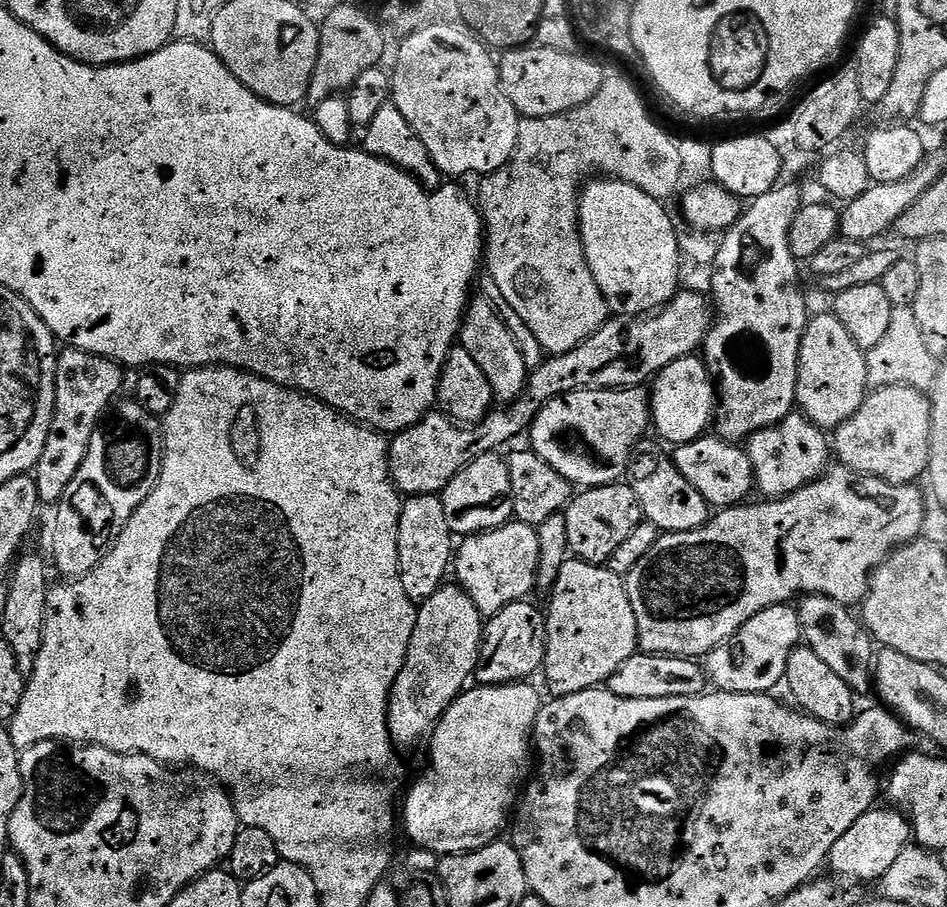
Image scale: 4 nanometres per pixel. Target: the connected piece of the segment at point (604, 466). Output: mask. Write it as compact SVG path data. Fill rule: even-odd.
M626 388L622 392L610 390L571 392L554 398L536 415L536 420L530 429L530 437L532 436L530 448L577 489L601 488L607 484L617 483L627 473L630 461L637 451L636 443L643 438L644 431L649 431L649 428L650 396L644 388Z

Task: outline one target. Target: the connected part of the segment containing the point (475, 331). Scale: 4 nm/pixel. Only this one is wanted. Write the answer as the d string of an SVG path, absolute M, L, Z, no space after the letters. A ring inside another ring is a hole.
M483 294L473 295L465 308L458 344L466 350L466 354L470 354L470 358L474 358L474 362L478 362L482 374L486 374L492 387L492 399L497 405L515 404L523 396L525 388L528 387L530 370L514 334L510 334L498 310L494 310L492 303Z

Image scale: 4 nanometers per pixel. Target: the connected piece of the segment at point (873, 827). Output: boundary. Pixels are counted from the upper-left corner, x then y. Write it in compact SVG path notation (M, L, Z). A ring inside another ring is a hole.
M888 806L880 807L873 807L871 812L862 814L862 818L858 818L858 822L854 822L854 826L850 826L850 830L846 830L846 834L838 838L838 842L834 842L828 859L829 869L852 879L849 881L864 884L870 880L879 881L889 870L913 839L912 825L903 812Z

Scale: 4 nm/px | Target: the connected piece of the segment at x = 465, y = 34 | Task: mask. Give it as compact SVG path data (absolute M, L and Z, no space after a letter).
M457 22L454 24L431 24L422 30L412 32L403 37L399 43L400 49L396 52L396 69L393 67L390 72L392 77L391 103L396 104L398 110L402 110L402 114L406 118L406 122L410 122L414 134L418 134L418 138L422 138L422 142L426 145L426 150L430 150L430 158L434 158L434 166L438 166L441 177L476 176L475 178L483 178L489 176L491 172L497 172L499 168L505 168L512 160L514 153L516 153L518 130L520 129L522 117L517 112L516 107L510 102L510 98L506 98L506 94L500 85L500 69L497 61L494 59L493 53L486 47L484 41L473 35L463 23Z

